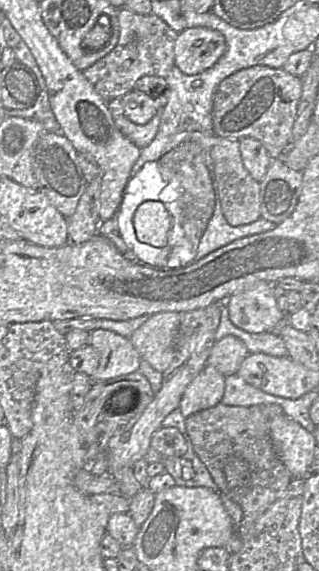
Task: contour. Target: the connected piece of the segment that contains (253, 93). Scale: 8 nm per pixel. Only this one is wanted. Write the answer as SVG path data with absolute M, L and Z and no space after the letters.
M258 65L241 69L223 79L213 96L212 121L216 136L242 139L251 137L259 140L272 159L279 158L291 144L292 128L302 94L302 78L292 75L283 68Z

